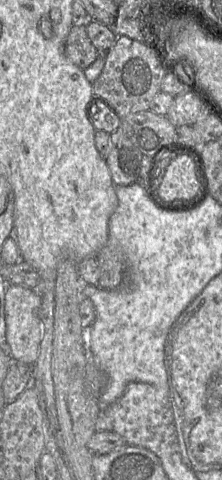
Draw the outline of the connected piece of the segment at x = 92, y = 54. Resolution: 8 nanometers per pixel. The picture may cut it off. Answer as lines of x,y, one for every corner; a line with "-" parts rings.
72,25
65,40
64,54
82,70
89,67
97,59
98,52
87,35
86,26

